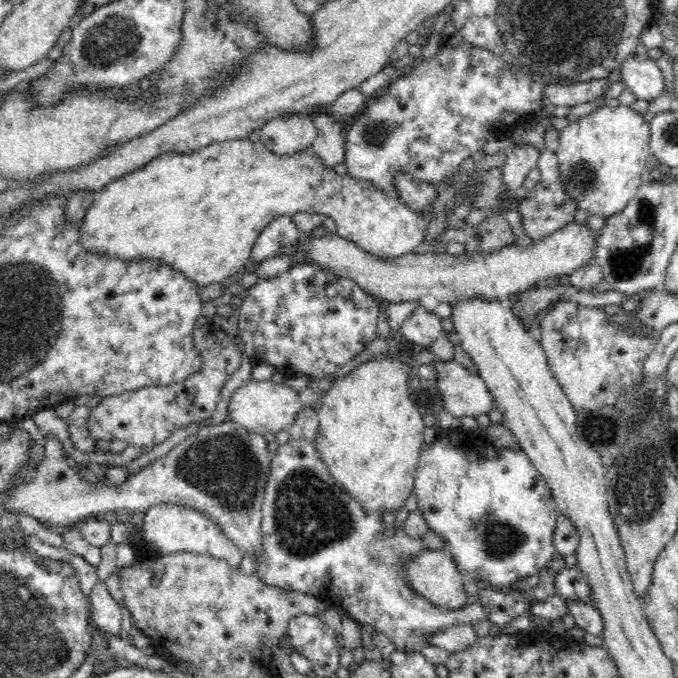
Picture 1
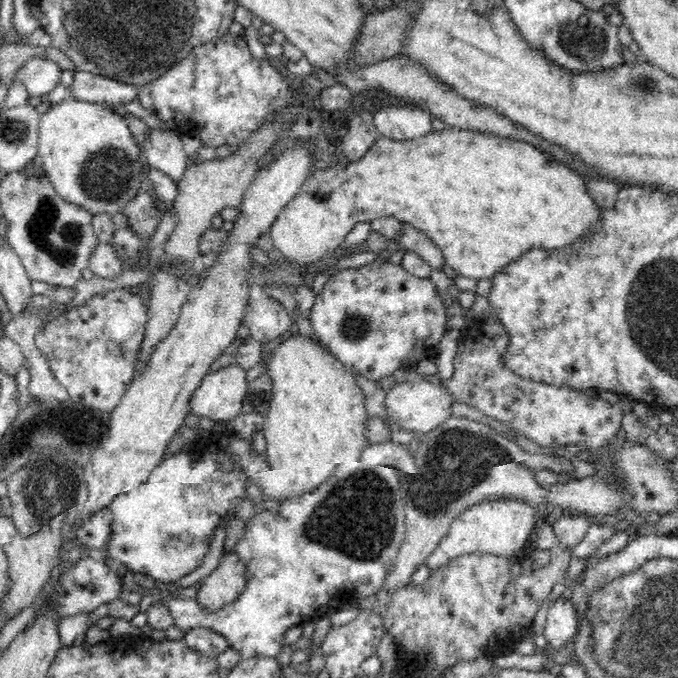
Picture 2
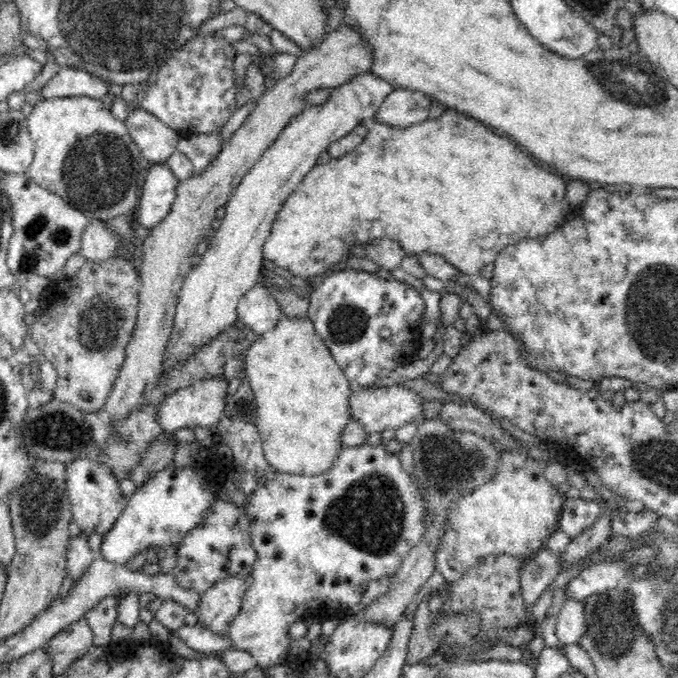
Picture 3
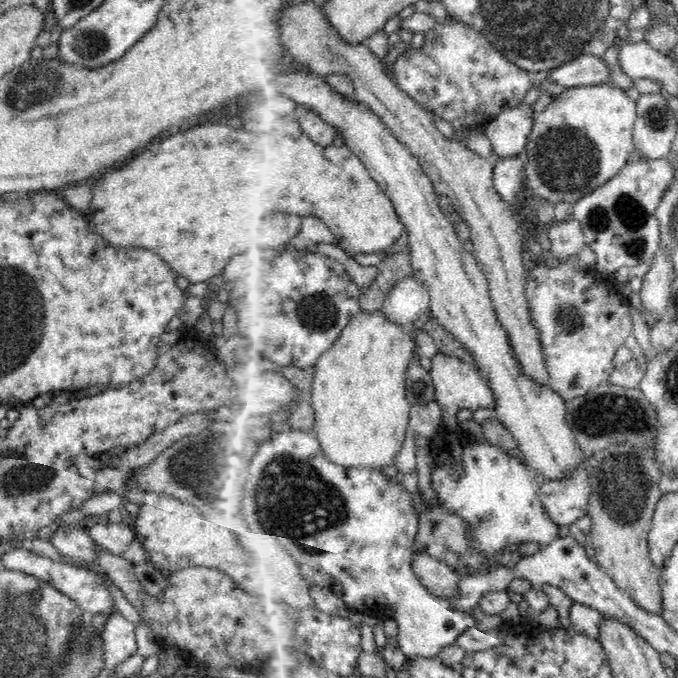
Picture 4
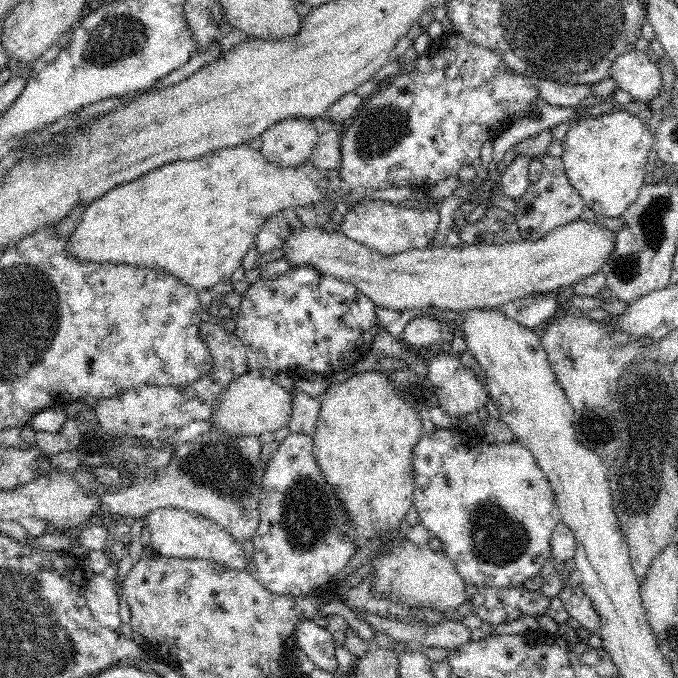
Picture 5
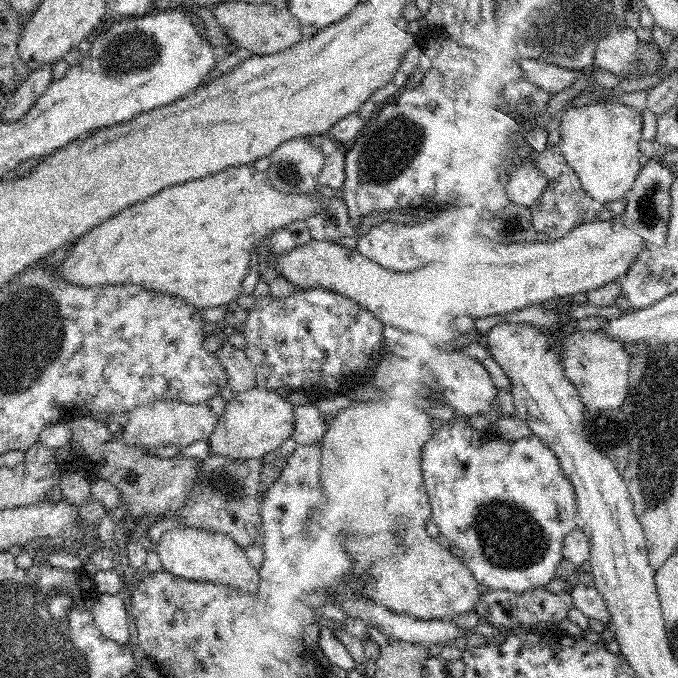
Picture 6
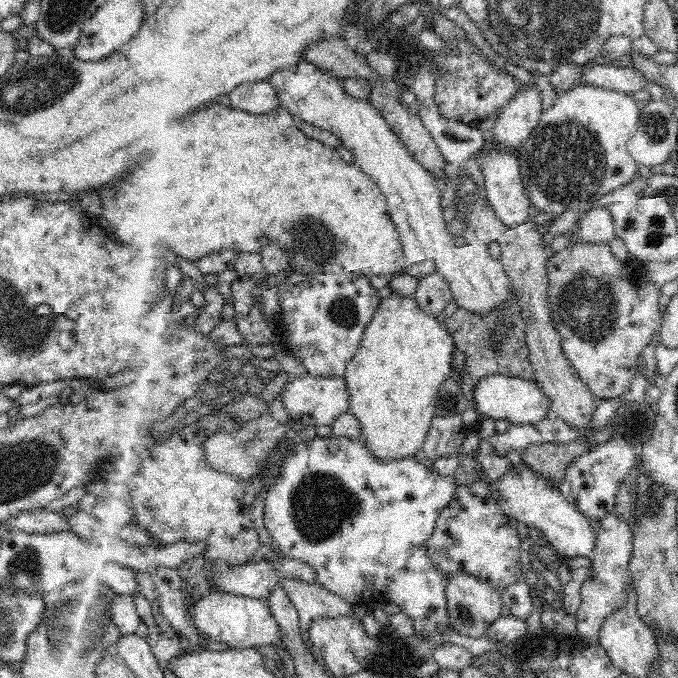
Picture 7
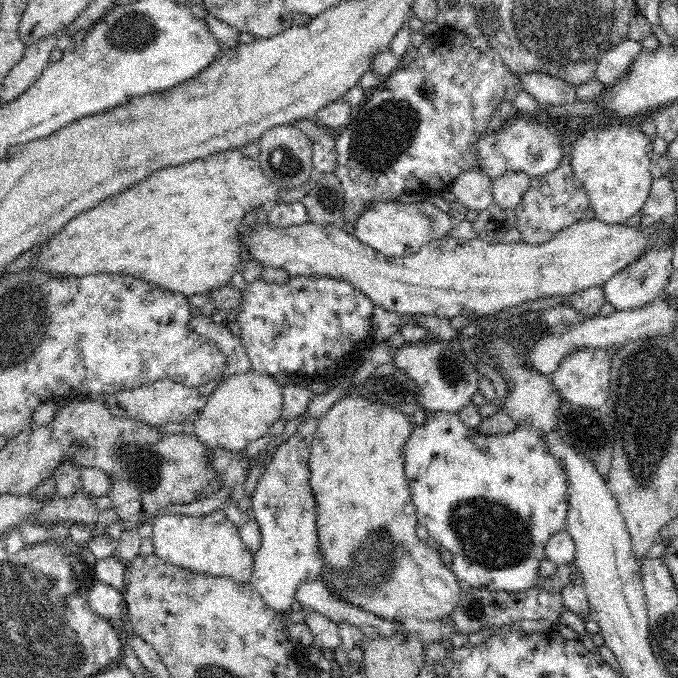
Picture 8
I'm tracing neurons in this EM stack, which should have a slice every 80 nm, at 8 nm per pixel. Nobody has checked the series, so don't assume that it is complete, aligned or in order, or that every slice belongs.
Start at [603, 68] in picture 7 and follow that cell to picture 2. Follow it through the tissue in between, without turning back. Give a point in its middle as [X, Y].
[87, 87]

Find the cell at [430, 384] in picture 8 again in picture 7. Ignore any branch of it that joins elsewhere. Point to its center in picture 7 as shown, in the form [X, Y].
[498, 397]

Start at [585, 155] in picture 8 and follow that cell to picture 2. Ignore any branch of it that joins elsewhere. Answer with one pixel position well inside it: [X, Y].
[85, 150]

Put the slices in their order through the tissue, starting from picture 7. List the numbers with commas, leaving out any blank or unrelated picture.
7, 3, 4, 2, 1, 5, 6, 8

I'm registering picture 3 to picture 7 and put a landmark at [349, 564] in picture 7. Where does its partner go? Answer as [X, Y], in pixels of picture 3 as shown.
[343, 573]

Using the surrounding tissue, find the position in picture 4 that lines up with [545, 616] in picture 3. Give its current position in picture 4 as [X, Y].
[147, 631]

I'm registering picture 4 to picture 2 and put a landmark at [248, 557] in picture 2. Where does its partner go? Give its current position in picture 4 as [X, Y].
[403, 540]

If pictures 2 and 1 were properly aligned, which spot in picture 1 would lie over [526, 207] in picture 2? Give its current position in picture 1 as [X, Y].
[162, 209]

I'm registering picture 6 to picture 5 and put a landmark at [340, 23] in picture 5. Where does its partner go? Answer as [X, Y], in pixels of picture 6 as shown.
[348, 40]

